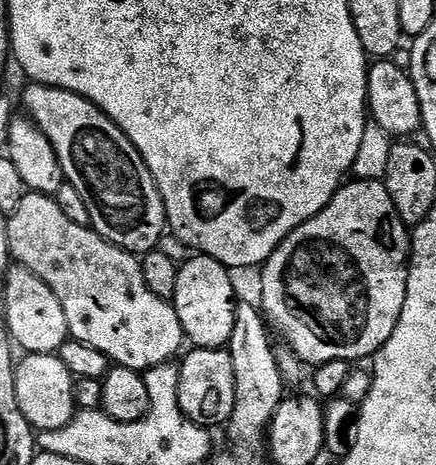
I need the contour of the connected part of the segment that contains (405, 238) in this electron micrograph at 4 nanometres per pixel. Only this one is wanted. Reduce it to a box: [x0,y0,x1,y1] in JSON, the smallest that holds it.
[261,180,411,364]

